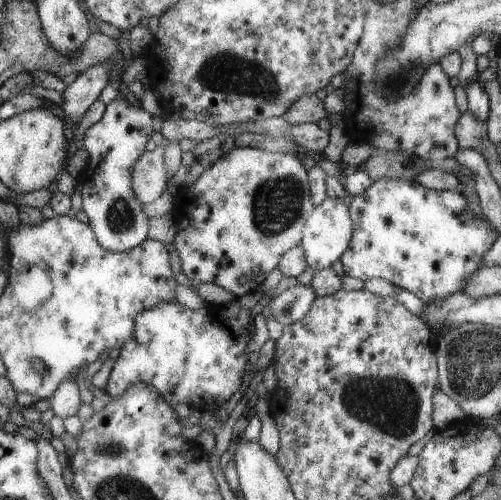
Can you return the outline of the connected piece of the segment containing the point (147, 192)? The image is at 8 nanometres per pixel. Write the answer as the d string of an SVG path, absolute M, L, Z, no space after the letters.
M163 146L141 155L133 172L133 188L143 204L157 200L168 186Z

